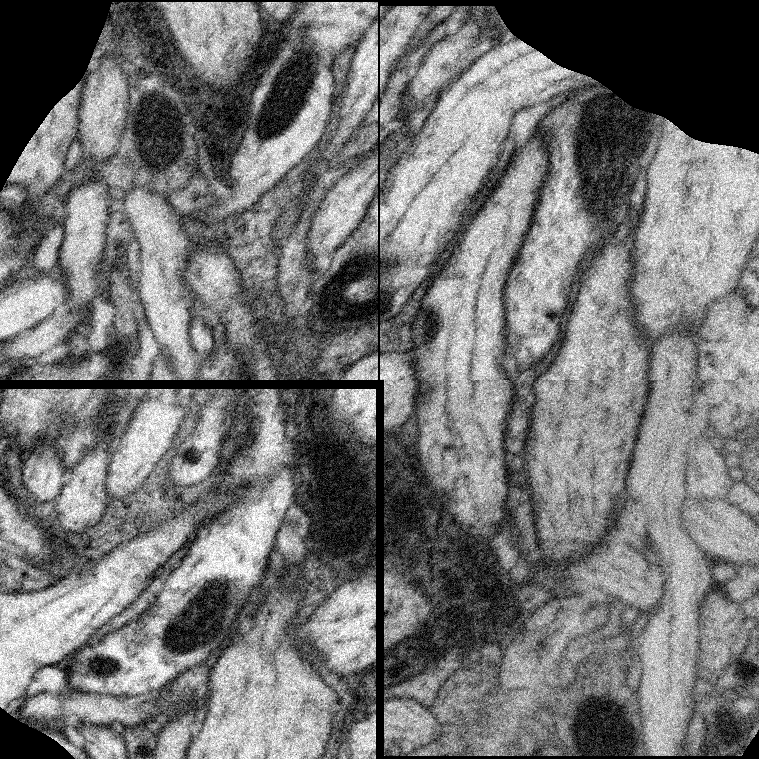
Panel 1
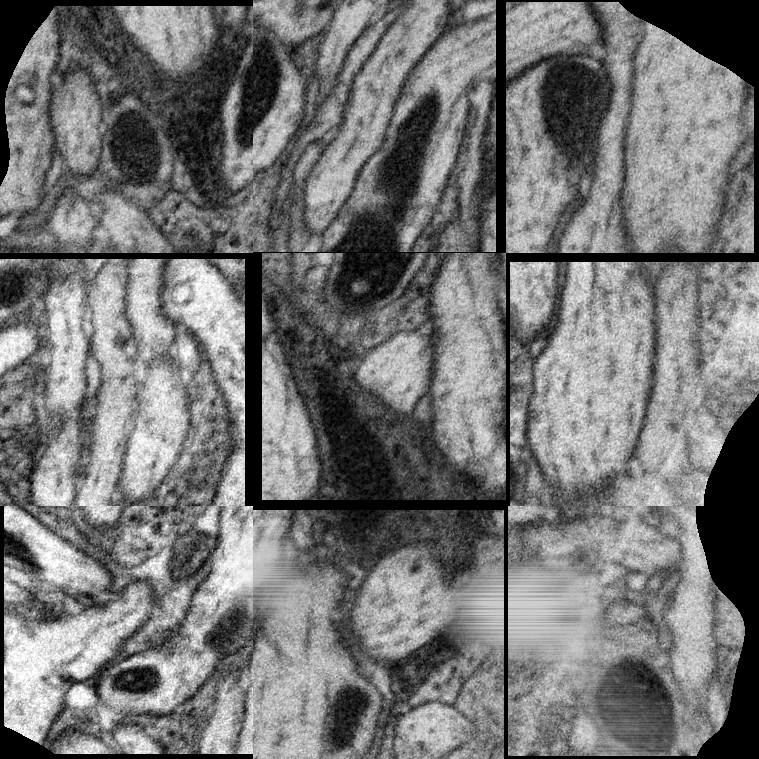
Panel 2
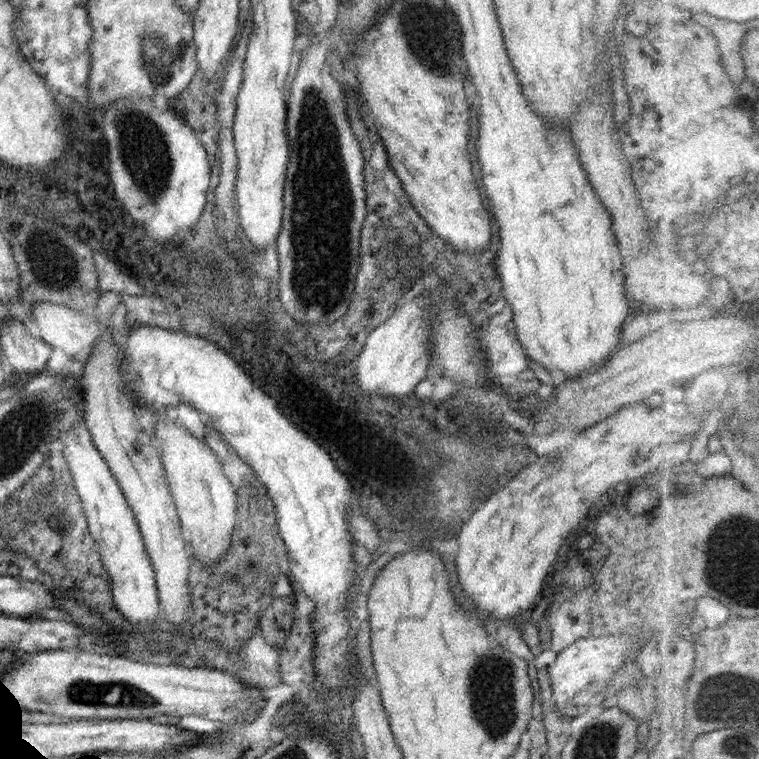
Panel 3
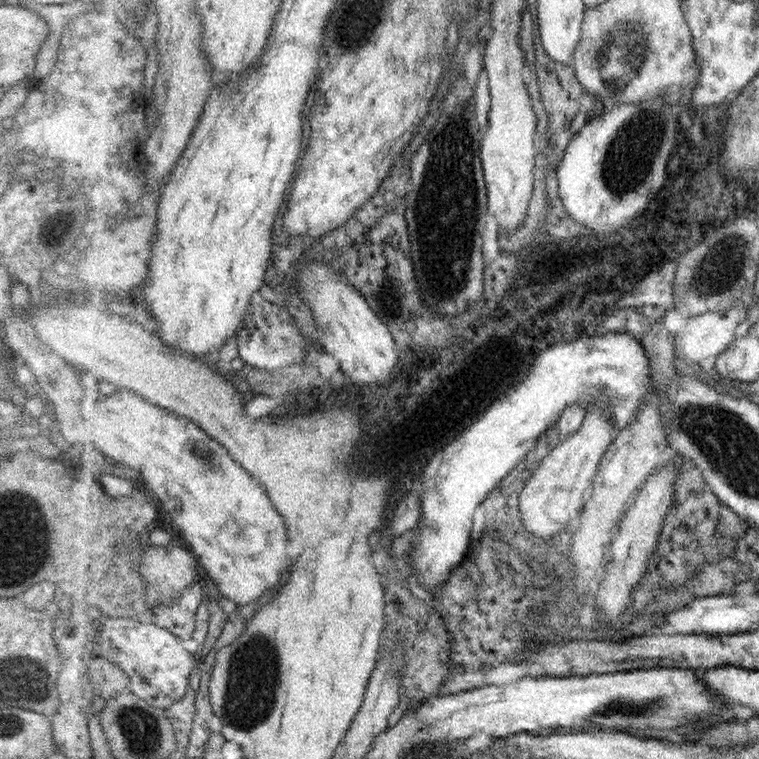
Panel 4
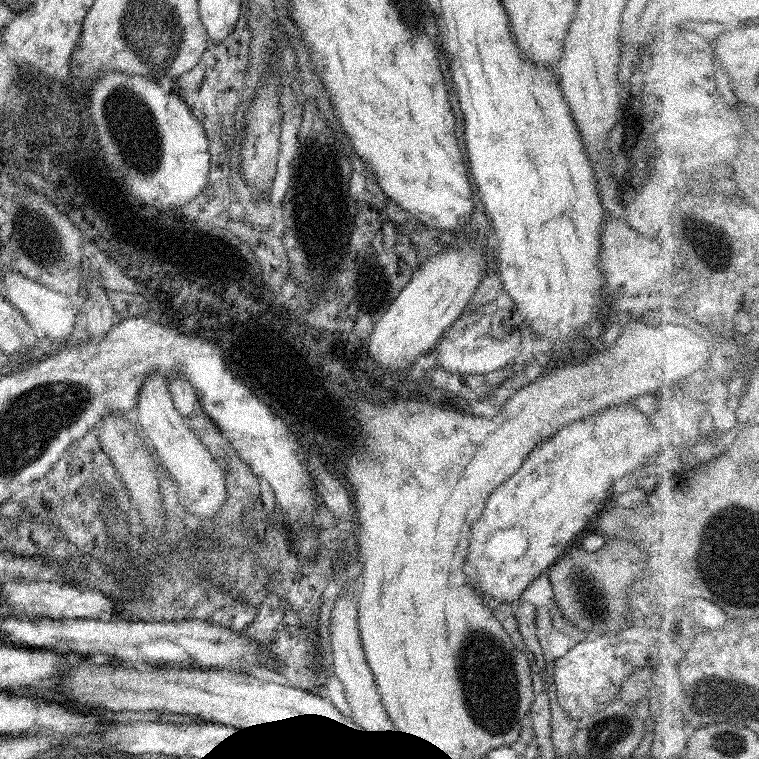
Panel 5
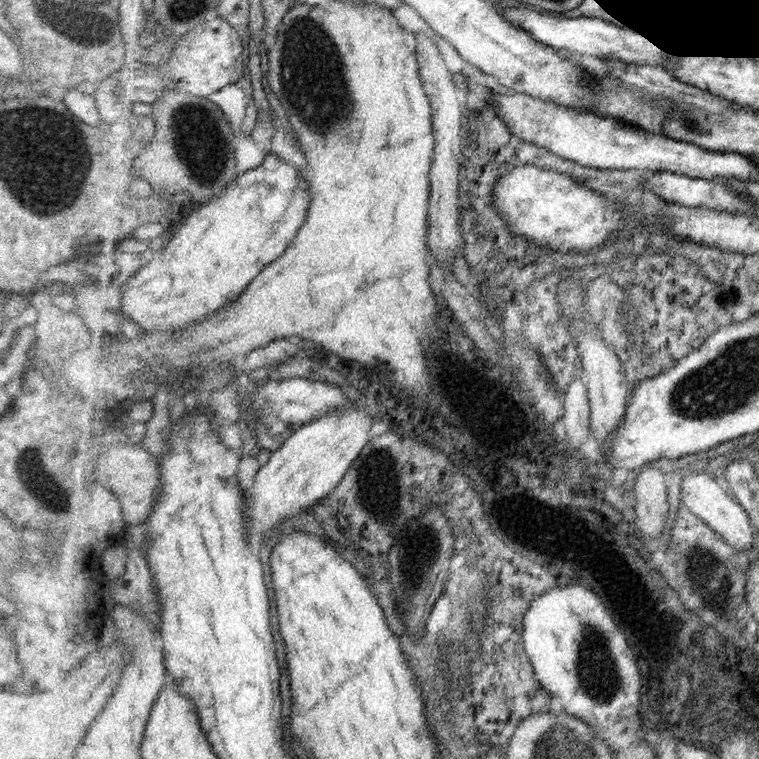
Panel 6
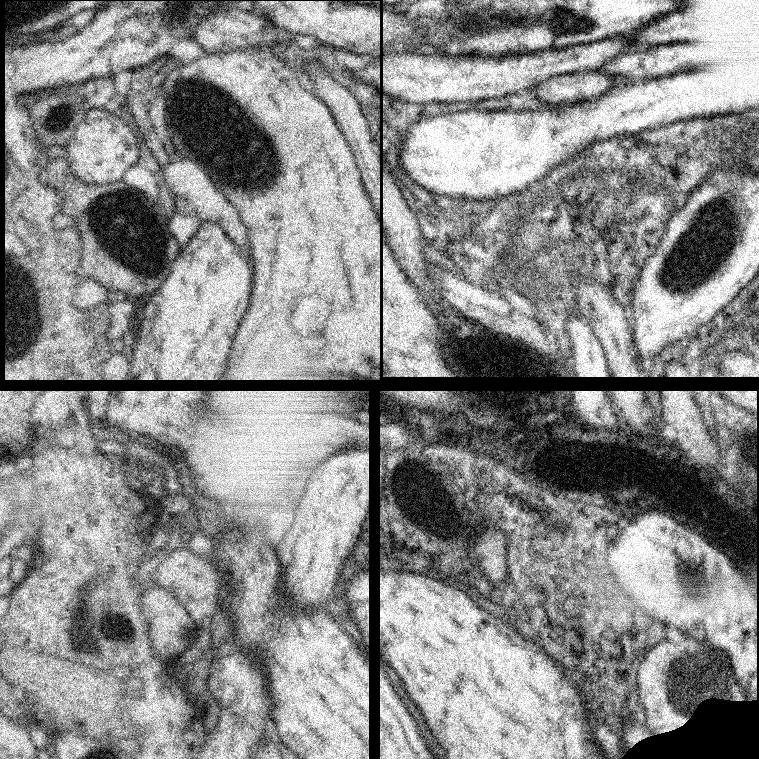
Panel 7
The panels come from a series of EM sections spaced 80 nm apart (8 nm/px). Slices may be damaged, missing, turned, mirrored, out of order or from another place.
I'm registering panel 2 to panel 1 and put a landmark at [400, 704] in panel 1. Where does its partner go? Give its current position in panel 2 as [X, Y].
[427, 707]

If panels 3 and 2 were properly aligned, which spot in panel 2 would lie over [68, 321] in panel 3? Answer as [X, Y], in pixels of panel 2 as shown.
[123, 198]

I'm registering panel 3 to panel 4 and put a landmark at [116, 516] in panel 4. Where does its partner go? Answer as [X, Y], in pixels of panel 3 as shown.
[635, 529]

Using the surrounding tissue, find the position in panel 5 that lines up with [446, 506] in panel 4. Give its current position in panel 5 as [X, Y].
[306, 502]

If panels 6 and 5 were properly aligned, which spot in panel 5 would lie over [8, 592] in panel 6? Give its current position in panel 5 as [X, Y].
[722, 124]

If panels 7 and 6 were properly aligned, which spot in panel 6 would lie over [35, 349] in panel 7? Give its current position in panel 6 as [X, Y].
[68, 217]

